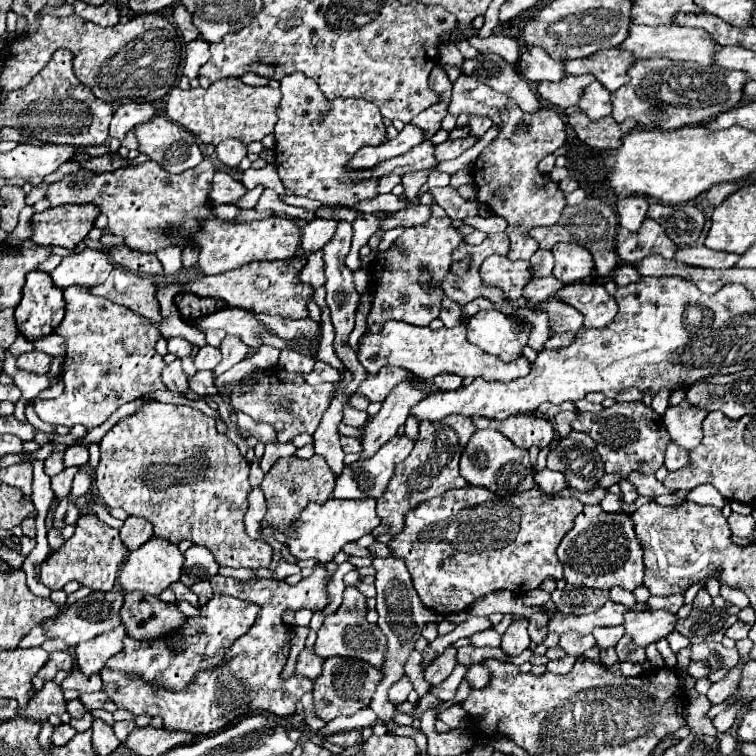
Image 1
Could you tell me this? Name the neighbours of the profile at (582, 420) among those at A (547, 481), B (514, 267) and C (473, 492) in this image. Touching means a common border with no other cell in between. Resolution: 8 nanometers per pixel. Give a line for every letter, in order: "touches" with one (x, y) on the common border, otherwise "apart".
A: apart
B: apart
C: apart

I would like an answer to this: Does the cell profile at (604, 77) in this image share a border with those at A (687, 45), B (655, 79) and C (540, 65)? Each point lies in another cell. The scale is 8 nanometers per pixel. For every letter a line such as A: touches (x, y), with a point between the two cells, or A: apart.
A: touches (628, 51)
B: touches (628, 80)
C: touches (563, 68)

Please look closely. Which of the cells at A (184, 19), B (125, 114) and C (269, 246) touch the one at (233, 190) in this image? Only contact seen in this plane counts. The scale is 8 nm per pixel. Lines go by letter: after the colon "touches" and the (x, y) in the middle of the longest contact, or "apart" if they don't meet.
A: apart
B: apart
C: touches (210, 189)

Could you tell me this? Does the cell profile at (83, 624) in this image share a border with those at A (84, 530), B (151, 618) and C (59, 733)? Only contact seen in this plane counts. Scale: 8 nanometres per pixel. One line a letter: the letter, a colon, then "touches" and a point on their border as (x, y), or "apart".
A: touches (104, 591)
B: touches (121, 607)
C: apart

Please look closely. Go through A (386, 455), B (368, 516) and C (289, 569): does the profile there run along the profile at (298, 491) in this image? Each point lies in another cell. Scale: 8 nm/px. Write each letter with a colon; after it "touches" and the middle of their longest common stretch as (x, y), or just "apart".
A: touches (333, 487)
B: touches (303, 509)
C: apart

